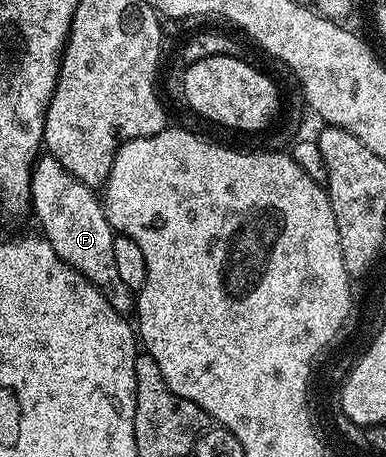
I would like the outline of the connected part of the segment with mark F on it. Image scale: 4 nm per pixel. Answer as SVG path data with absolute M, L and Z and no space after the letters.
M45 154L34 163L29 194L31 212L37 215L37 220L41 223L40 235L44 236L47 242L51 242L55 254L59 254L59 258L63 258L63 262L67 262L67 266L71 266L79 274L86 276L105 295L107 302L111 302L111 306L116 312L128 313L128 308L130 311L134 307L135 296L127 286L123 286L123 282L119 279L119 269L115 267L115 246L113 245L115 233L112 226L109 225L108 218L105 217L105 209L98 193L94 189L88 188L83 182L79 182L79 178L72 176L54 156Z

